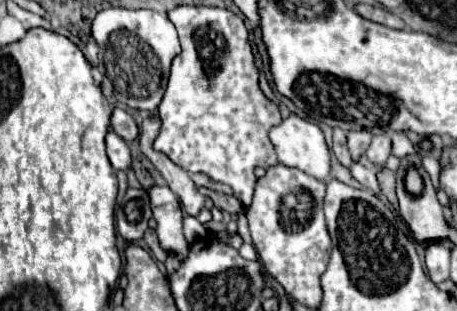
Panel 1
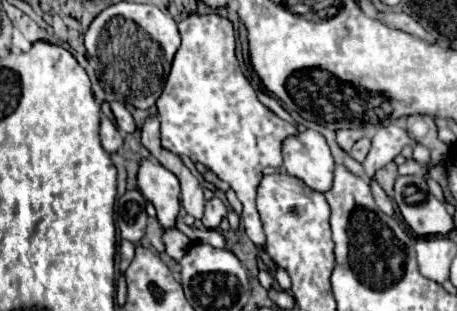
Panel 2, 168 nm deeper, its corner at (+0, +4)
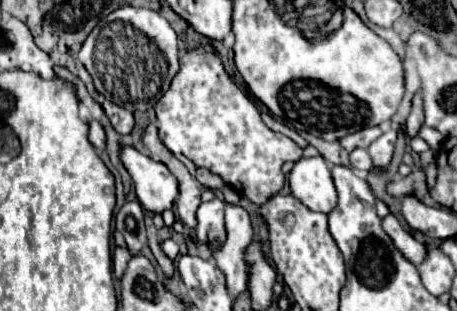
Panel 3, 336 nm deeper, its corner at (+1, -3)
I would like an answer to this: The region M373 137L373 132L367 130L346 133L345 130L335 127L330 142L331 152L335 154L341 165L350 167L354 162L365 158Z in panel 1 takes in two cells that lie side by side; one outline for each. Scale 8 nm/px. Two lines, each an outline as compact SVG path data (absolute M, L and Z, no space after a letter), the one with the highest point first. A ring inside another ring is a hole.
M335 127L333 131L332 141L330 142L331 152L333 152L339 160L339 163L345 167L353 165L351 153L347 144L347 133L341 128Z
M367 130L350 131L347 133L347 144L354 162L365 158L366 150L371 145L373 132Z

